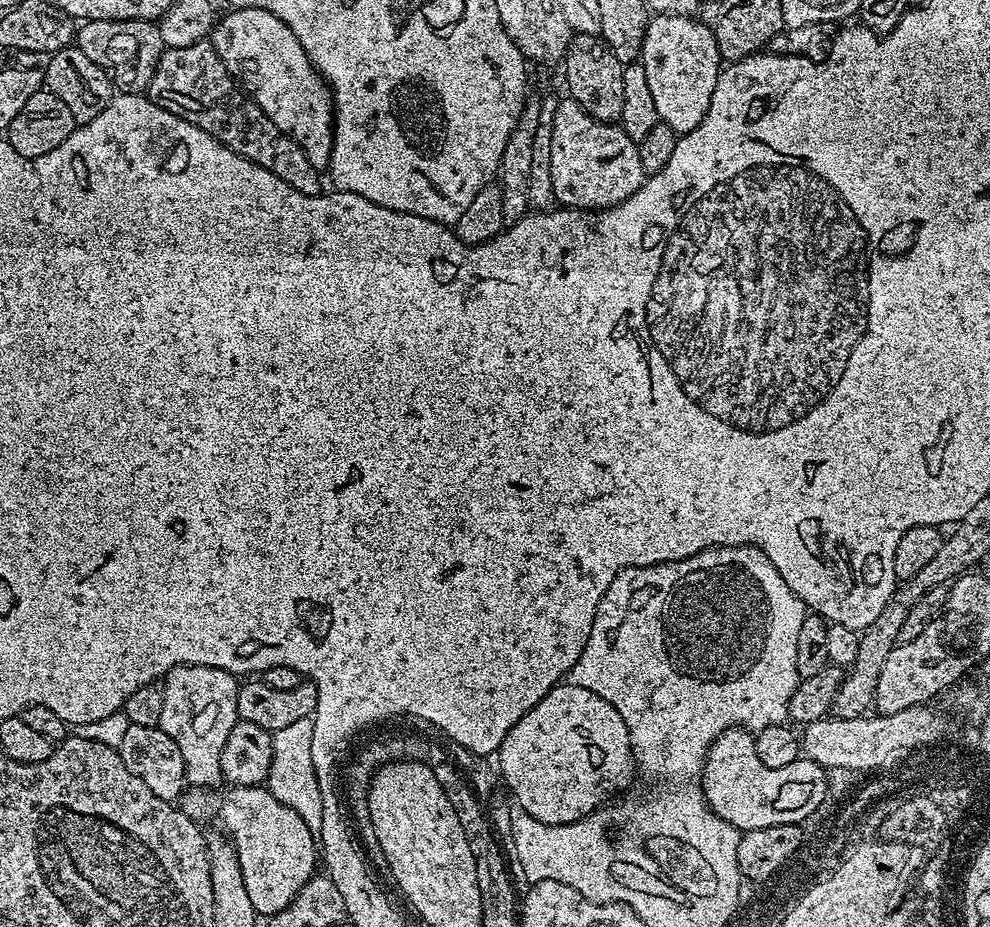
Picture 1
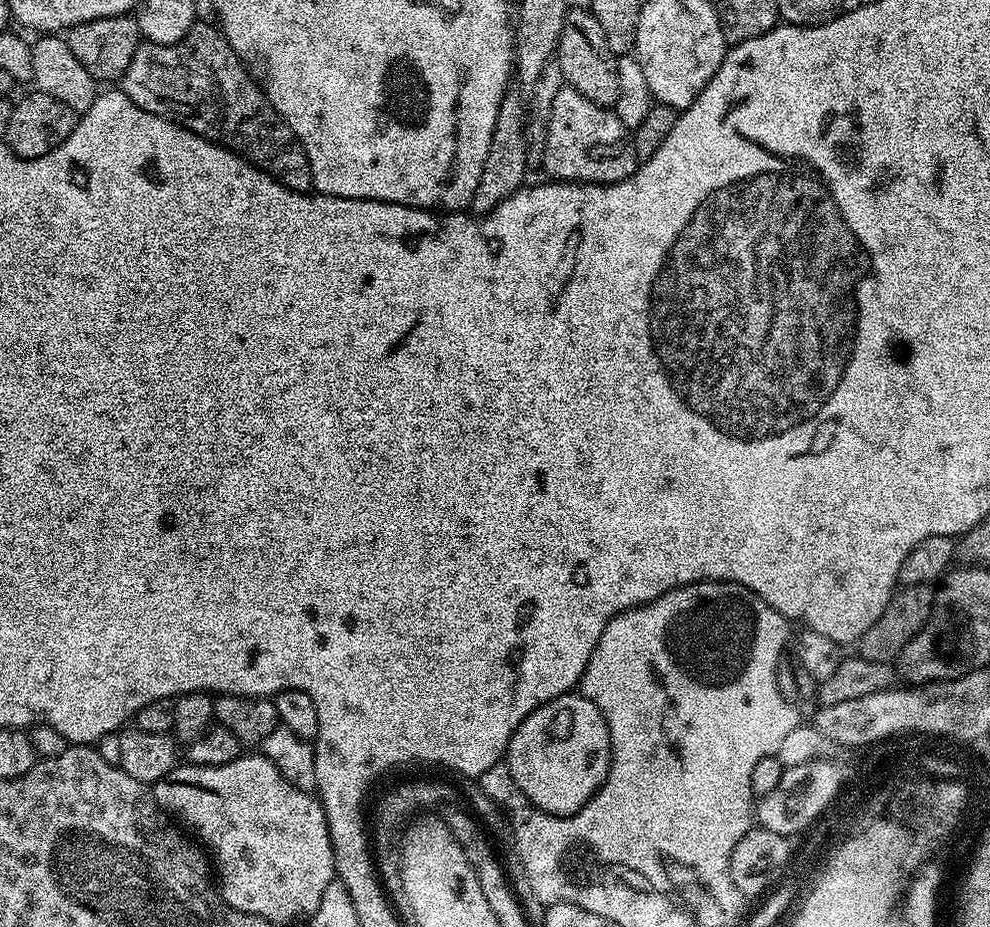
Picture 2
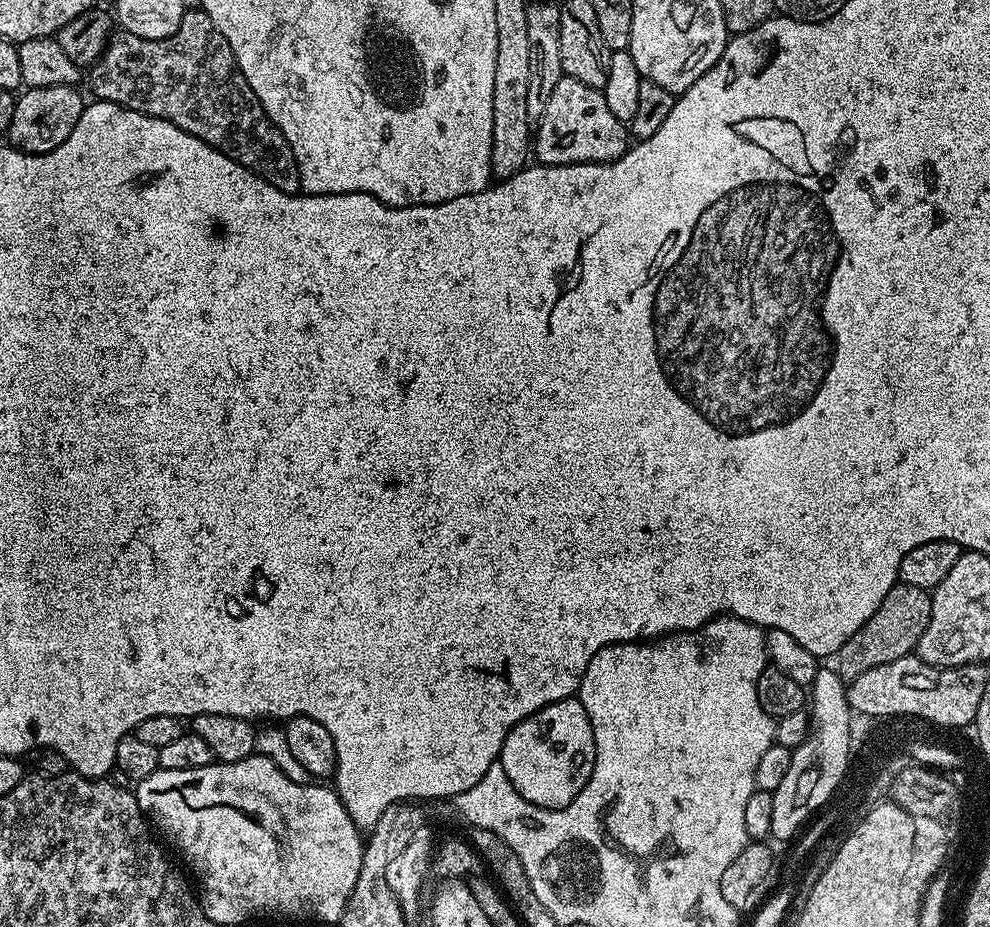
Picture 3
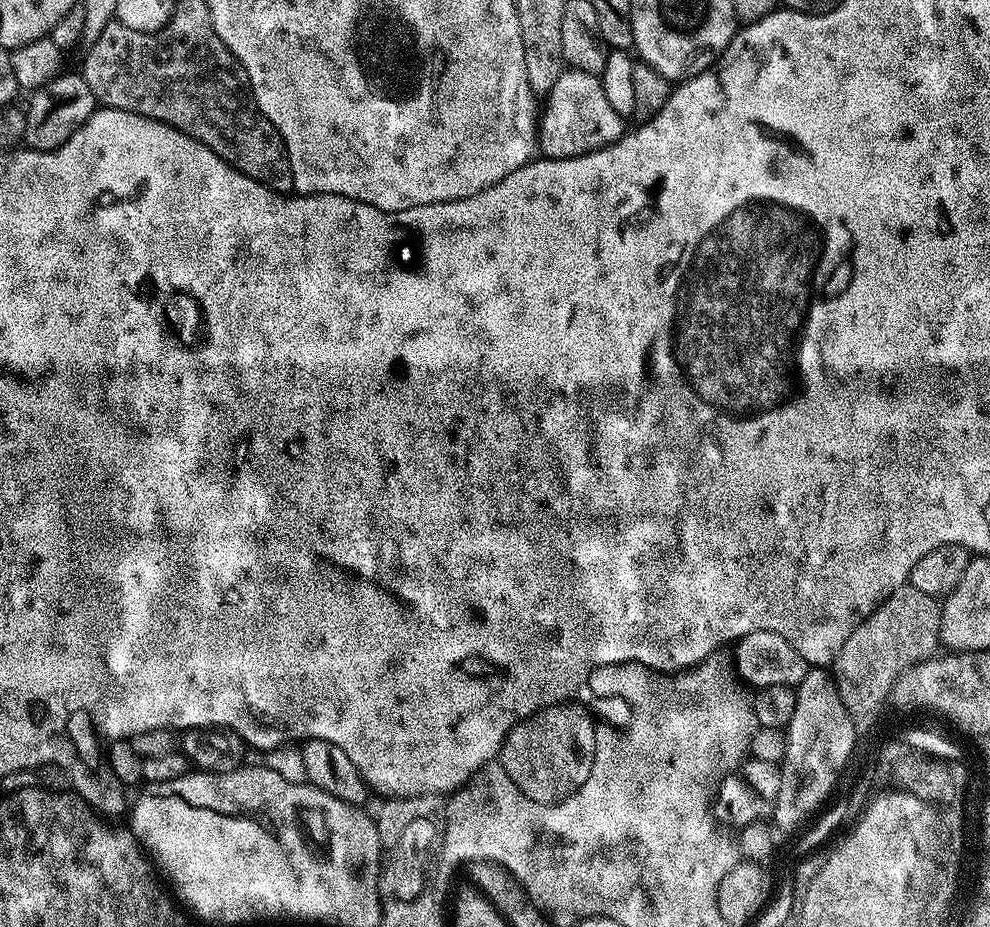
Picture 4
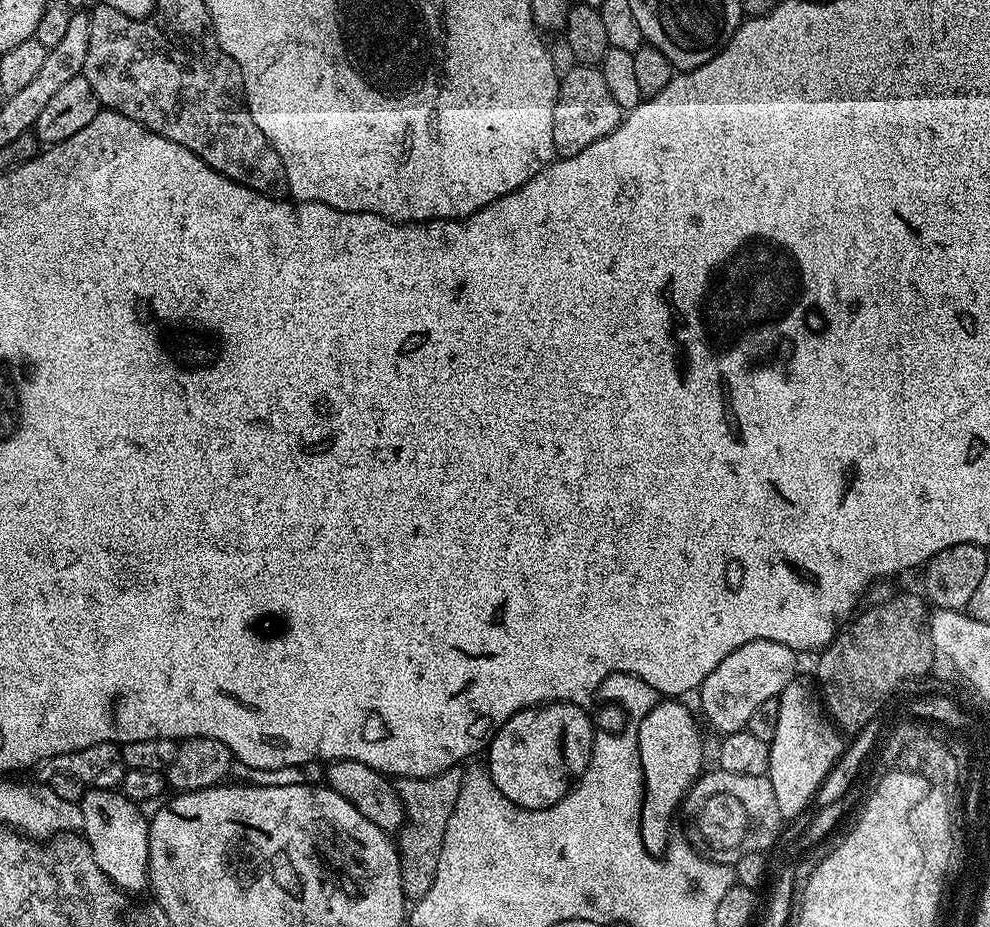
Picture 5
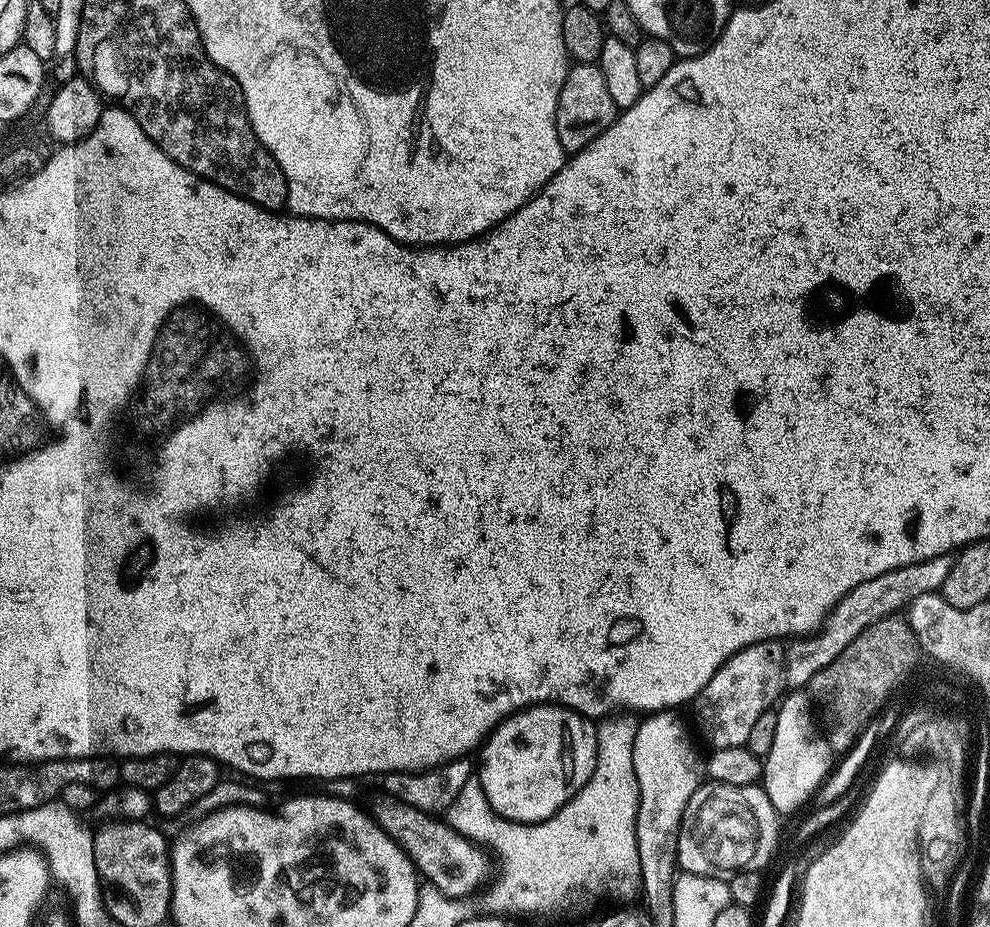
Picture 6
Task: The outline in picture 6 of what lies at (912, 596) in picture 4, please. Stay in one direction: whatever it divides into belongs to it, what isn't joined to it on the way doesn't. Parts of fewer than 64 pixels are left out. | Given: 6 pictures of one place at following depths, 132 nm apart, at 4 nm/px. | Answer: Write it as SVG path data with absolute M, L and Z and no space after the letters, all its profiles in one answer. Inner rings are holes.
M878 624L855 644L848 644L834 662L818 670L806 686L807 695L818 713L822 735L833 753L847 753L877 712L883 707L884 692L912 663L912 640L900 624Z

